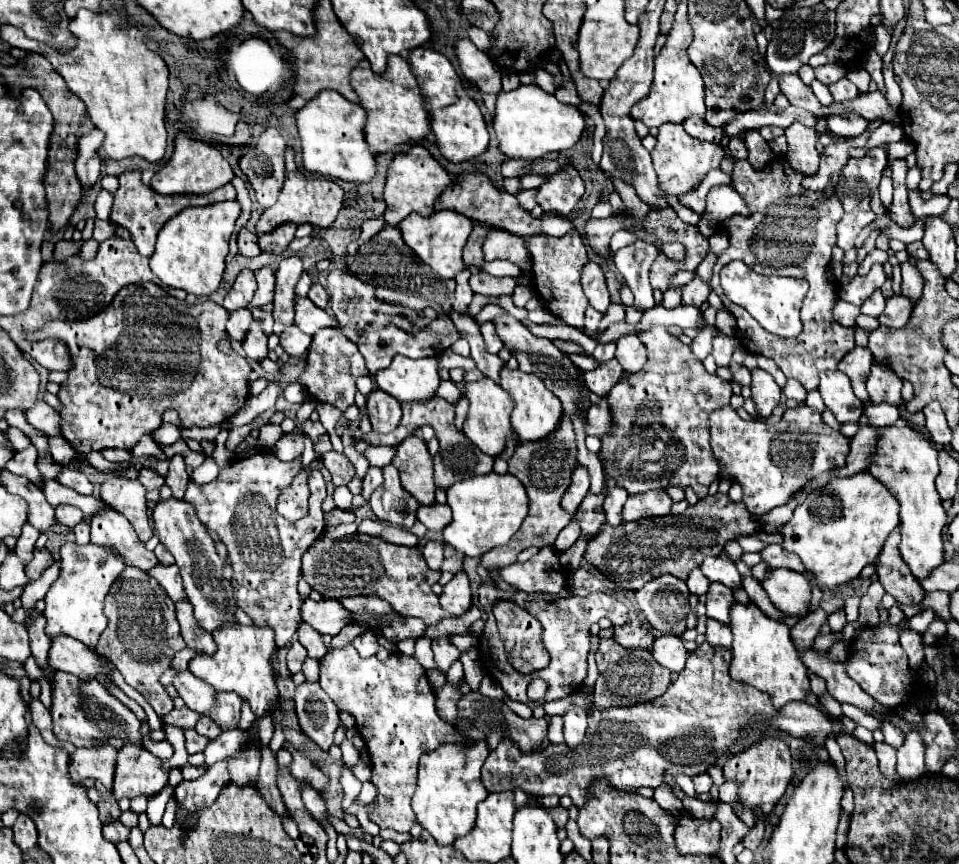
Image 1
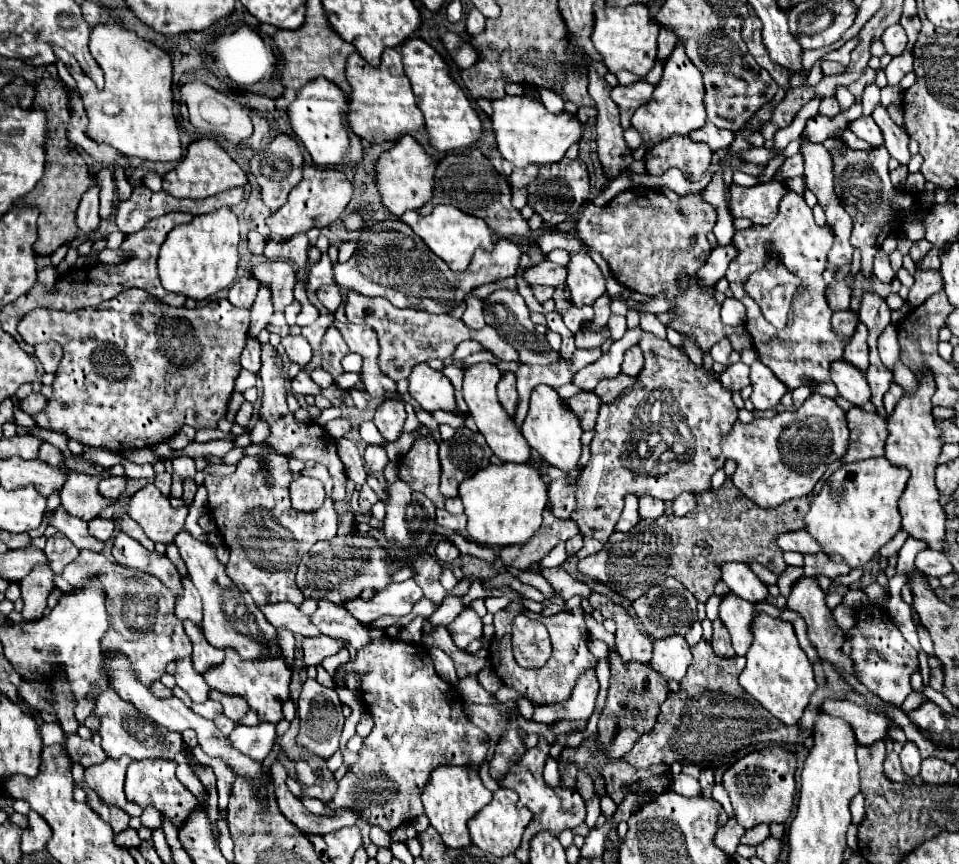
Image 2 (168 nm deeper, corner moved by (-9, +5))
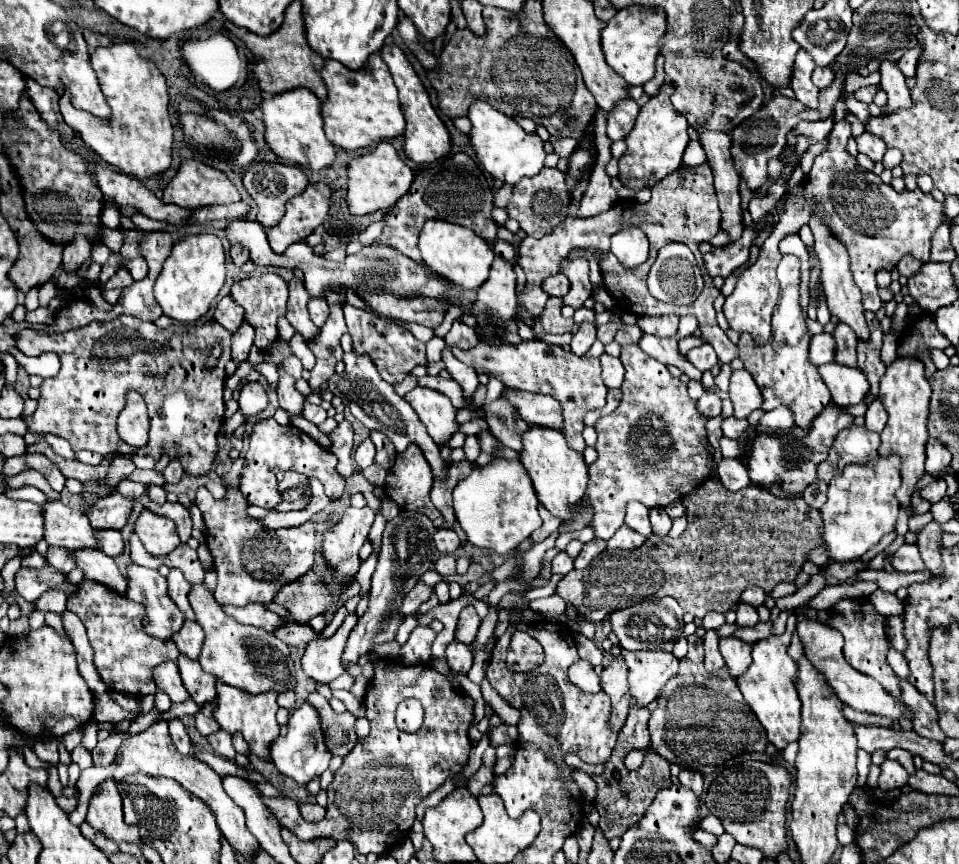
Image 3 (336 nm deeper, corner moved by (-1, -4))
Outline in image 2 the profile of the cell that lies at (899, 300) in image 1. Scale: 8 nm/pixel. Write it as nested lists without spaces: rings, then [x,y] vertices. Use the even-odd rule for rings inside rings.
[[[917,271],[915,273],[915,283],[909,289],[907,303],[913,307],[919,307],[927,297],[937,293],[943,287],[943,277],[939,271]]]

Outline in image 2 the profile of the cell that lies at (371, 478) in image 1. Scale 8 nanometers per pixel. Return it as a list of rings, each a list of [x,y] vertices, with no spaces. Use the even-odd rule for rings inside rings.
[[[369,445],[365,449],[365,463],[367,463],[367,469],[373,471],[373,473],[379,473],[387,467],[389,459],[387,459],[387,453],[383,451],[383,447],[379,445]]]

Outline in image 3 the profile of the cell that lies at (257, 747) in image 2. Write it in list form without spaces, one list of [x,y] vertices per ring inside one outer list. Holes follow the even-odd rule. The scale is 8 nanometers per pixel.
[[[305,702],[299,710],[295,710],[291,714],[289,724],[287,724],[287,736],[278,737],[275,744],[271,744],[271,758],[277,766],[277,770],[283,776],[295,780],[299,786],[309,784],[313,778],[319,778],[327,770],[331,752],[325,746],[323,730],[319,728],[319,716],[317,716],[315,708],[311,708],[311,704]]]

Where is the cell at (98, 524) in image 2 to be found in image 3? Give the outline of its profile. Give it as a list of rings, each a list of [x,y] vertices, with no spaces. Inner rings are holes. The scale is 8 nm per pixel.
[[[101,530],[99,536],[103,536],[103,552],[107,556],[119,556],[125,550],[125,540],[119,530]]]

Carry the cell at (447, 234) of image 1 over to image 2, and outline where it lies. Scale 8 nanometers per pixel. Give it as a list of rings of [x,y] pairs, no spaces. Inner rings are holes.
[[[437,205],[433,209],[433,213],[429,213],[425,217],[419,215],[415,210],[407,211],[401,218],[395,217],[393,214],[389,215],[391,217],[388,217],[388,219],[407,221],[411,229],[425,241],[425,245],[437,257],[441,257],[449,265],[449,269],[455,271],[455,273],[467,269],[467,265],[471,263],[473,253],[475,253],[477,247],[483,247],[483,249],[491,249],[493,247],[491,229],[487,227],[487,223],[483,223],[483,219],[479,219],[479,217],[473,217],[473,215],[467,215],[467,213],[459,211],[453,205]]]

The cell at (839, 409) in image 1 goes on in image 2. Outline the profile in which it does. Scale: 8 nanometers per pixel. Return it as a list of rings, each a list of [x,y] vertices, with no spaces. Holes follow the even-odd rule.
[[[839,359],[831,365],[831,381],[837,385],[839,395],[857,407],[867,403],[871,397],[865,375],[859,373],[857,367],[851,367],[851,363],[847,363],[843,359]]]

